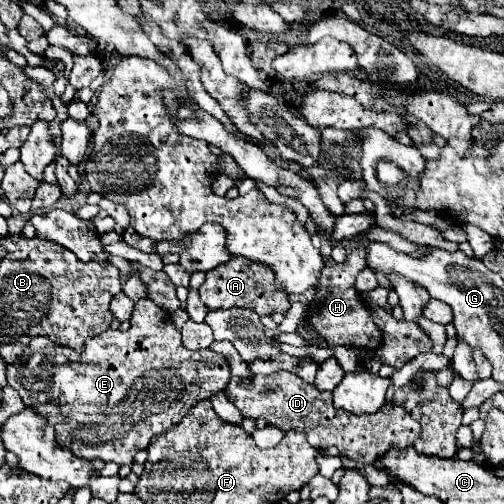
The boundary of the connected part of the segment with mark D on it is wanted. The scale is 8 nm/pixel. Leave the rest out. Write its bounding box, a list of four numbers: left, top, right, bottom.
[227,371,421,465]

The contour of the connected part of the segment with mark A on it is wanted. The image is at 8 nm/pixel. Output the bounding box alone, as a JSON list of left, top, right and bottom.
[199,257,291,315]

